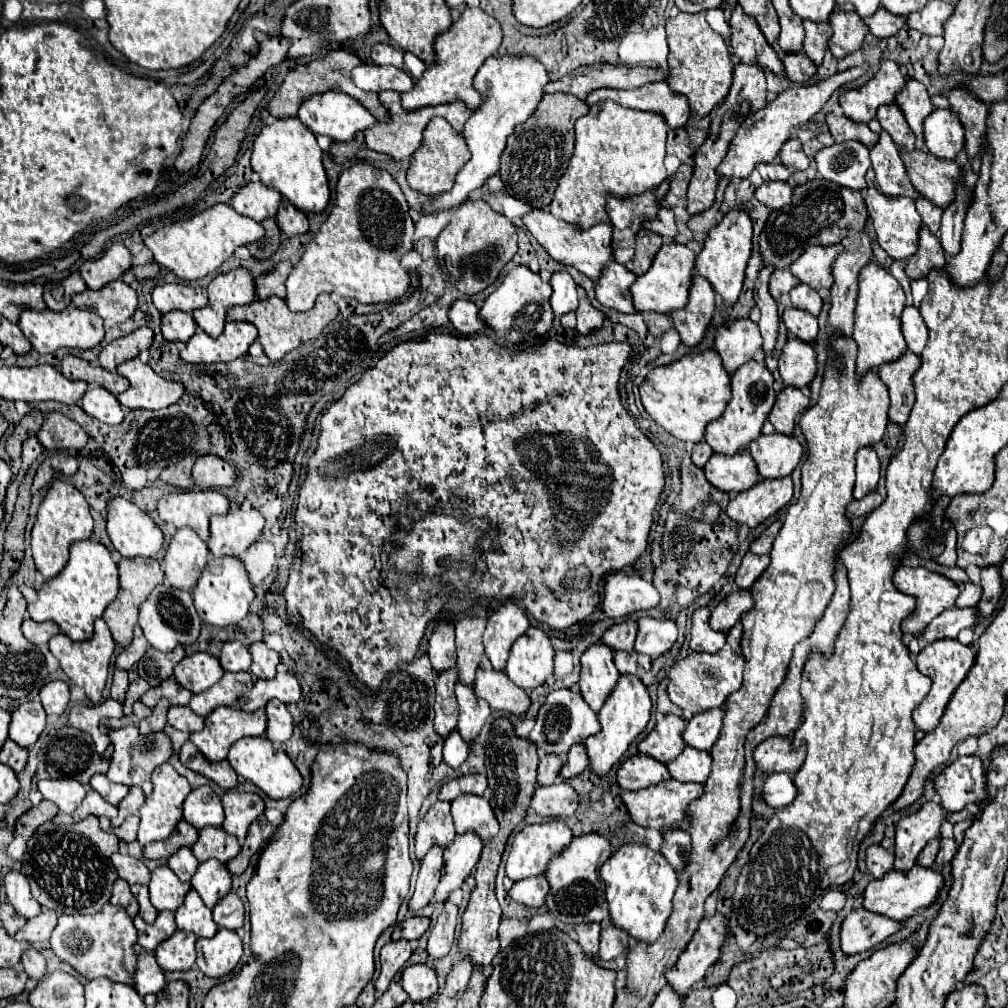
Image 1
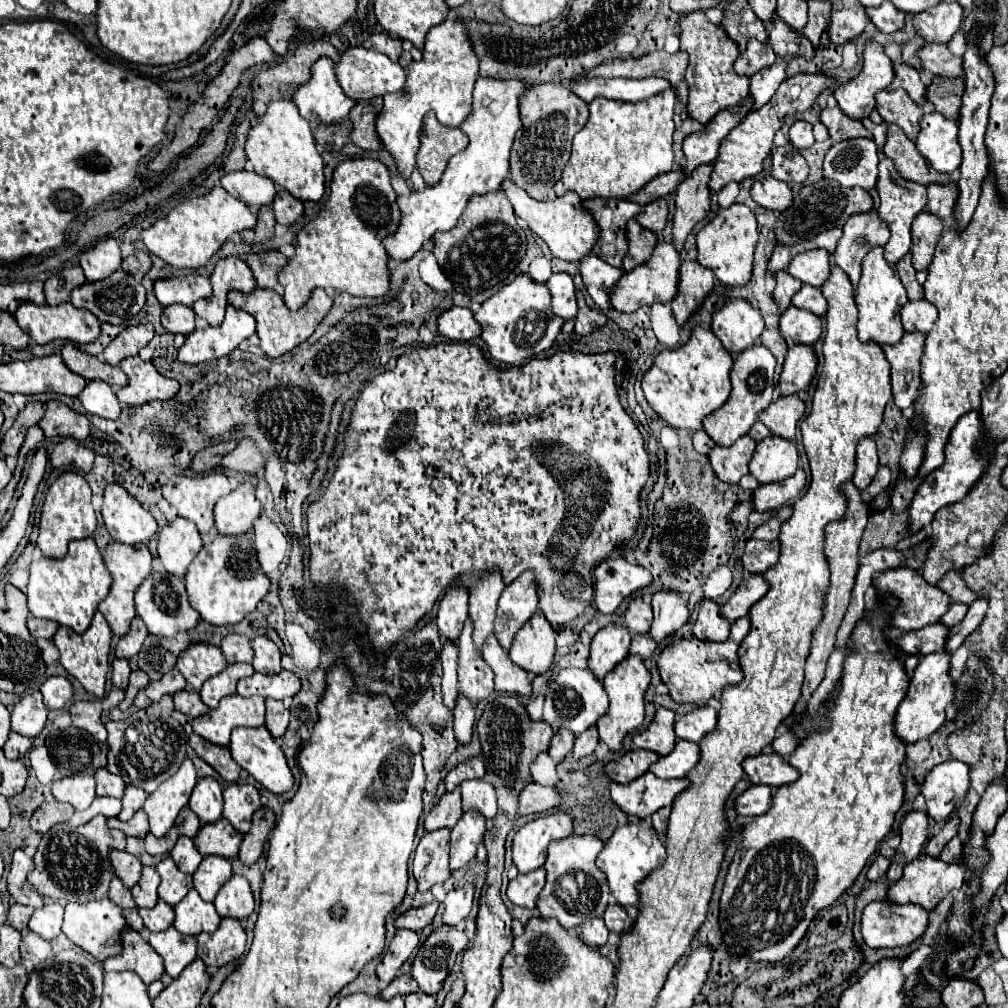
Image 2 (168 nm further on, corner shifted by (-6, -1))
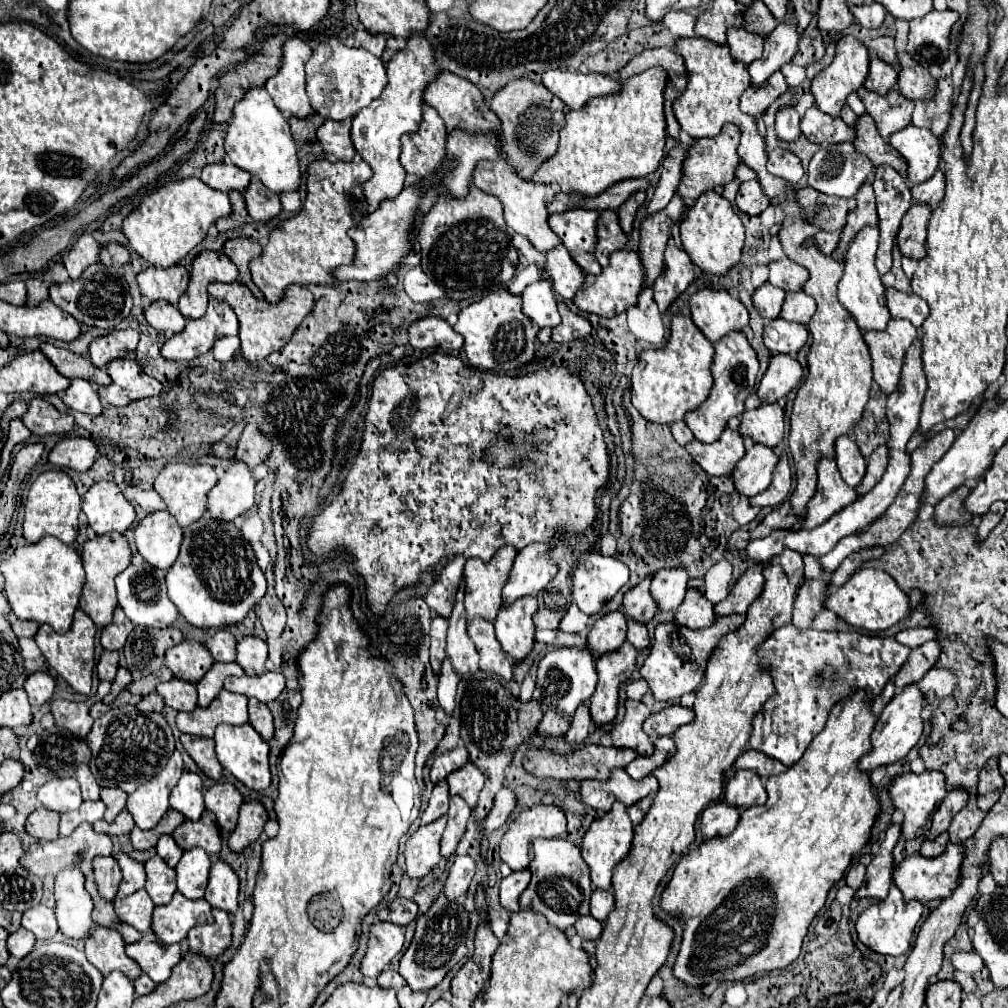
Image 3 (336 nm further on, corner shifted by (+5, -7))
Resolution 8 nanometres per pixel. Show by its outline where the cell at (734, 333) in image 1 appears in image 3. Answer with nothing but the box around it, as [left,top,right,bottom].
[689,289,749,343]

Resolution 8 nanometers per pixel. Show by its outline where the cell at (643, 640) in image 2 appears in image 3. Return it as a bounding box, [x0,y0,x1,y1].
[627,621,649,651]

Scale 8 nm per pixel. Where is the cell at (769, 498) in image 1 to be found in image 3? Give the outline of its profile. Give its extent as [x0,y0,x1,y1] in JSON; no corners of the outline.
[749,453,793,507]

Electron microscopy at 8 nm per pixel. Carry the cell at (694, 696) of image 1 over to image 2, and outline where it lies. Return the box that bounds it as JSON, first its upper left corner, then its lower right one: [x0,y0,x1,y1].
[658,617,750,705]

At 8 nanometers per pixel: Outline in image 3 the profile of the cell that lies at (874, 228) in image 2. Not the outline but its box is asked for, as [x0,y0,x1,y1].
[835,181,877,259]

